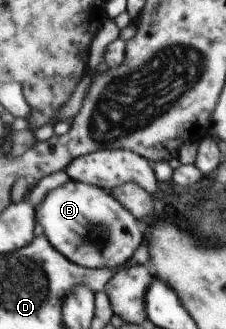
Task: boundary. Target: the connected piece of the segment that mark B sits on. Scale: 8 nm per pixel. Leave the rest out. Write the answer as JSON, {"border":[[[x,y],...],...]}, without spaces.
{"border":[[[69,180],[48,191],[36,207],[36,221],[51,245],[67,259],[84,268],[99,269],[126,265],[142,245],[144,226],[108,190],[96,185]]]}

